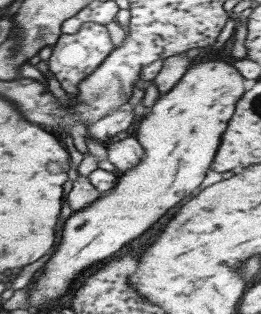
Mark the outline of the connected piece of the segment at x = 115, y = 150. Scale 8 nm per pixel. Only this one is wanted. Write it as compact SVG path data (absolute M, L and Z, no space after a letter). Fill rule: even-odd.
M131 132L119 136L116 139L109 140L104 145L107 153L107 161L119 172L135 167L135 163L139 161L143 148L141 144L135 140Z

